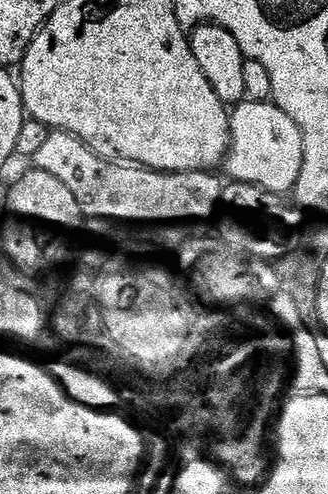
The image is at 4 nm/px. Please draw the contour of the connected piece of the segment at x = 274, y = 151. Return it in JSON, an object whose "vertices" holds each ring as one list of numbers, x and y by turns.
{"vertices":[[244,99,230,110,231,138,225,157,227,177,232,181,253,182,275,193,294,190,301,171,303,148,301,131,281,107,271,101]]}

